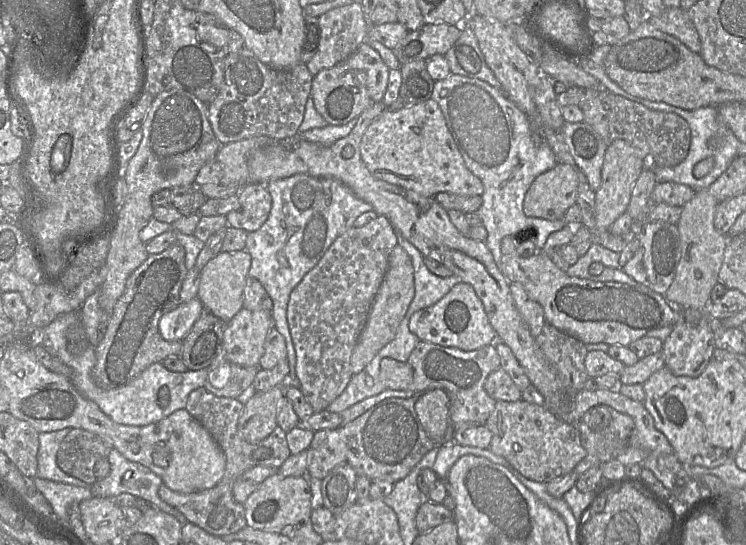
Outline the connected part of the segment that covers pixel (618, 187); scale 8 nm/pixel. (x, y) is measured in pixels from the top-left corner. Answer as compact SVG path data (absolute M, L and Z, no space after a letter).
M617 139L608 146L602 166L601 186L595 192L596 228L600 232L610 231L613 223L626 213L632 189L643 170L644 154L631 143Z

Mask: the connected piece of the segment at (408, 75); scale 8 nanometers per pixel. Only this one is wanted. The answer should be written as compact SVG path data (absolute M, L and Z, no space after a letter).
M417 60L401 67L402 84L397 100L387 109L398 111L431 99L434 81L430 77L425 60Z

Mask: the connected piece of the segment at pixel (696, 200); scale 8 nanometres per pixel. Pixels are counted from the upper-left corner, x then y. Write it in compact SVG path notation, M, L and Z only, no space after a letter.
M699 190L683 208L676 224L679 231L680 259L675 278L665 294L666 299L683 309L706 310L710 303L710 293L719 282L719 272L723 263L728 235L721 234L714 226L717 199L708 190Z

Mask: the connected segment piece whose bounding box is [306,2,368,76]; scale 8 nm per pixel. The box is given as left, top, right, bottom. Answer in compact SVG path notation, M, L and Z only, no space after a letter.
M361 2L331 9L319 16L318 21L320 27L318 51L306 64L312 76L347 59L367 40L368 33L368 23L364 18Z

